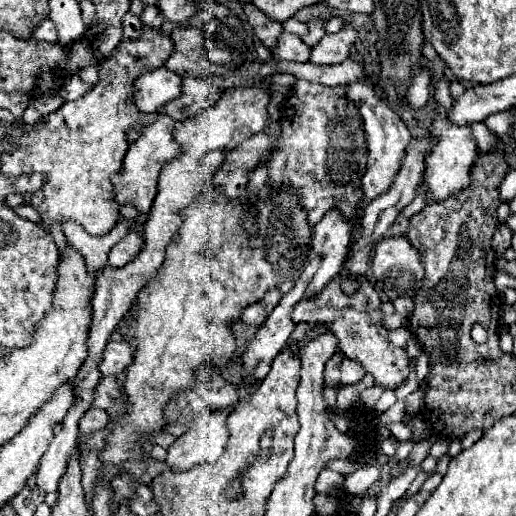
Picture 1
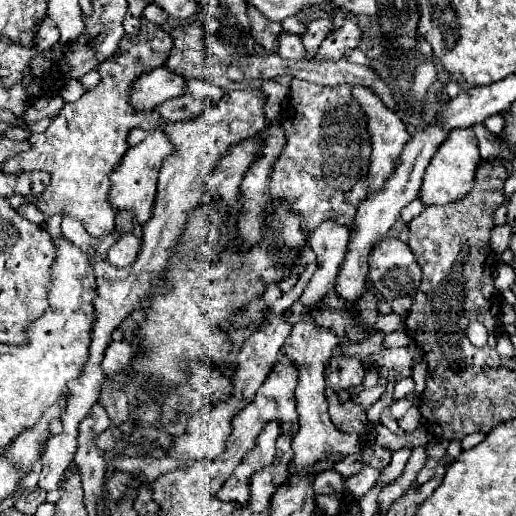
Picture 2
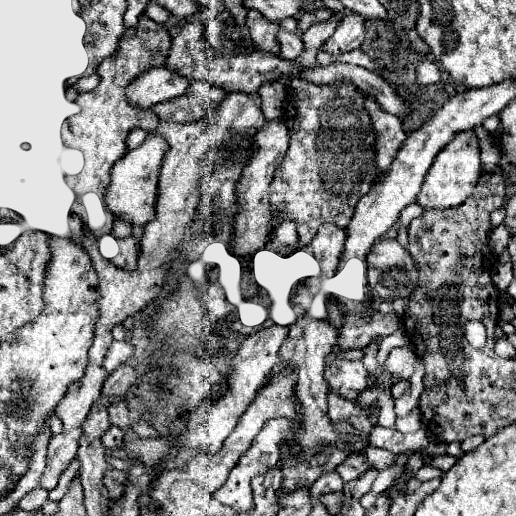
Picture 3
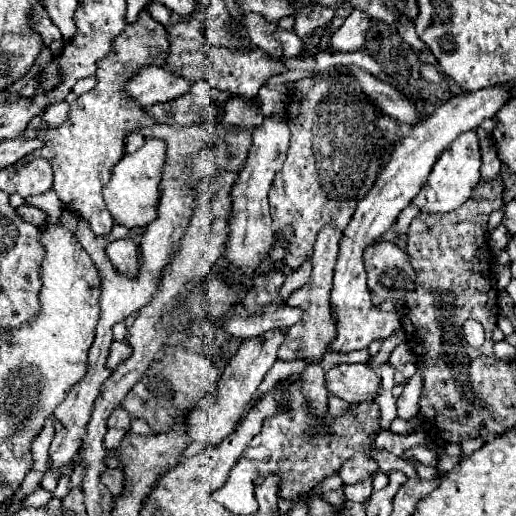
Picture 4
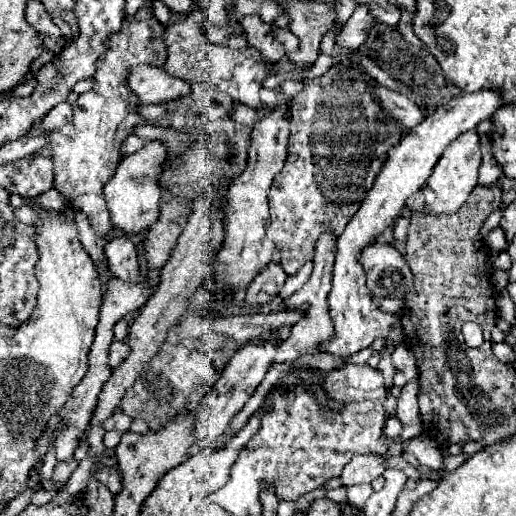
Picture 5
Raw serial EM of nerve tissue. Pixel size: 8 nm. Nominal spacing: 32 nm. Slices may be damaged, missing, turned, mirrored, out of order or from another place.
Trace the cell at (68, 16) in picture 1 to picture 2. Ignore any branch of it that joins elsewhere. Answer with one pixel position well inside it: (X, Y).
(64, 9)

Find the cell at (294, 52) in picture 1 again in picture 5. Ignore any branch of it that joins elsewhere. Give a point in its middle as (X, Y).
(285, 37)

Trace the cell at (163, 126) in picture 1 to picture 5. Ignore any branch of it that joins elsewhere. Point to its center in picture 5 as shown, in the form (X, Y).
(134, 197)

